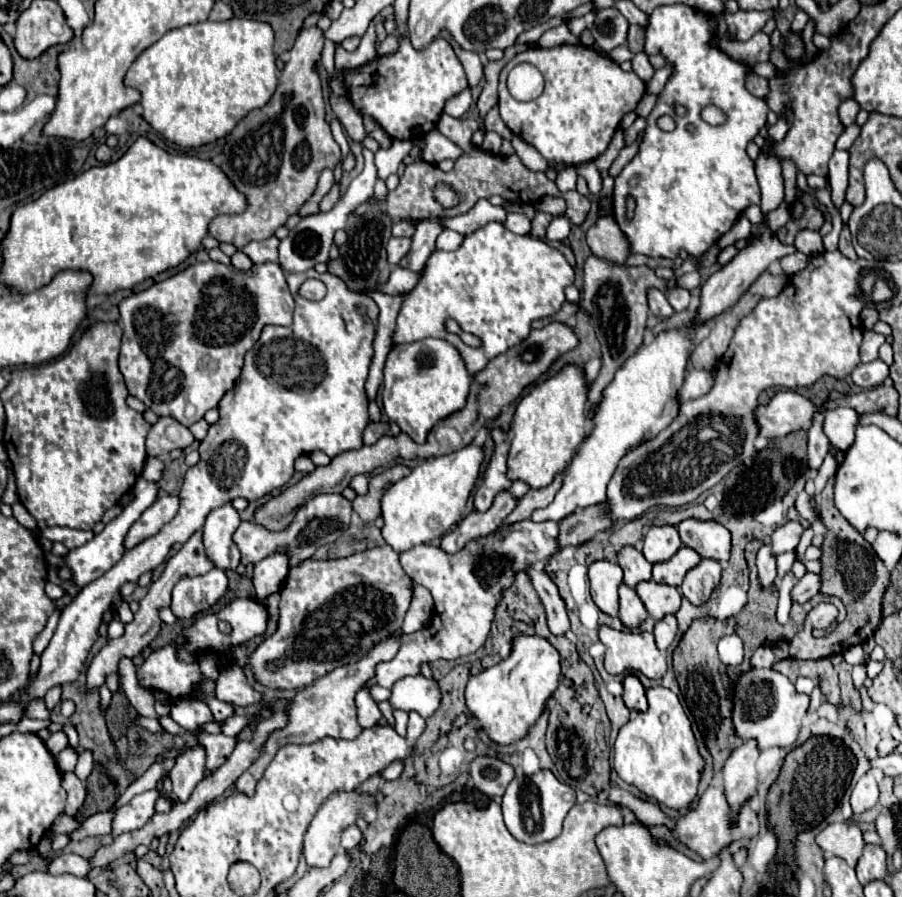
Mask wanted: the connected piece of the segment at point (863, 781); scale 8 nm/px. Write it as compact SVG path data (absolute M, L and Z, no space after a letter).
M871 773L863 775L853 793L851 793L851 807L853 807L853 813L863 813L871 807L877 805L877 797L879 797L879 789L877 789L877 781Z

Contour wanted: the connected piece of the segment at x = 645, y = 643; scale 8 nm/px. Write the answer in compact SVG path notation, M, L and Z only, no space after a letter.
M607 625L599 629L599 639L607 647L605 669L611 675L639 671L649 679L661 679L667 671L665 653L655 645L651 633L615 631Z

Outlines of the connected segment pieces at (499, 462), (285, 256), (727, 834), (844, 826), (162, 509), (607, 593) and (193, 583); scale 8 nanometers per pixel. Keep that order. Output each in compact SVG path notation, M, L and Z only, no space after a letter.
M495 429L493 431L495 439L495 455L489 461L489 467L485 471L485 479L475 491L475 509L477 511L487 511L495 499L497 493L507 491L511 487L511 481L507 479L507 451L509 451L509 433Z
M363 149L363 157L365 157L363 171L351 181L345 195L341 195L341 199L333 205L333 209L327 211L327 213L315 213L315 215L309 215L305 219L301 219L299 225L295 229L291 229L289 235L281 241L281 245L279 245L279 265L285 273L303 273L307 269L313 269L317 263L329 261L329 249L333 245L335 231L345 229L345 225L353 217L355 209L359 205L363 205L369 197L373 197L373 185L377 181L377 167L373 163L373 153L369 149Z
M709 785L707 791L699 797L697 805L691 807L683 817L679 817L675 821L675 827L671 829L671 833L675 835L675 839L679 839L683 845L687 845L691 851L695 851L697 855L701 855L703 859L711 859L713 855L717 855L727 843L733 843L737 839L743 837L755 837L759 833L759 821L753 815L753 811L747 807L743 807L743 811L739 813L737 825L731 827L729 819L727 819L727 801L723 799L723 789L721 785Z
M853 821L843 823L829 823L819 835L817 845L835 857L845 859L851 867L855 867L859 855L863 853L865 841L861 835L861 829Z
M165 495L165 497L159 497L143 515L141 519L137 519L131 527L131 531L127 533L127 539L125 539L125 547L131 549L135 547L135 543L141 543L143 539L151 537L151 535L157 535L159 529L169 523L177 511L179 511L179 495Z
M595 561L589 565L589 579L591 579L591 597L595 605L603 613L617 617L617 611L619 611L617 589L623 581L621 567L609 561Z
M211 569L205 575L181 577L173 587L171 611L177 619L191 619L193 615L207 611L227 591L227 575L221 569Z

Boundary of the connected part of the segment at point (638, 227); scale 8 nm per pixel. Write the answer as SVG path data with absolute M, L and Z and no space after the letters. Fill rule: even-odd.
M661 5L657 7L647 21L645 27L645 53L647 55L663 55L667 65L671 65L671 75L667 79L665 89L659 93L655 109L647 117L647 127L643 131L639 151L631 159L631 163L623 169L623 173L615 179L613 191L613 217L619 223L621 231L627 235L633 253L641 253L647 257L667 257L675 259L679 251L687 251L689 255L705 253L723 233L727 233L737 217L753 203L759 203L759 185L755 177L755 161L747 155L749 141L755 139L759 129L767 123L769 105L751 95L745 87L745 77L751 71L749 65L731 59L719 47L713 45L715 27L711 15L683 5ZM675 105L683 105L687 109L685 115L675 113ZM707 105L721 107L727 115L723 125L709 125L701 119L701 111ZM671 115L677 123L675 131L665 133L657 127L657 117ZM629 179L637 179L637 185L631 187ZM625 195L633 195L637 199L635 215L629 219L625 215Z

